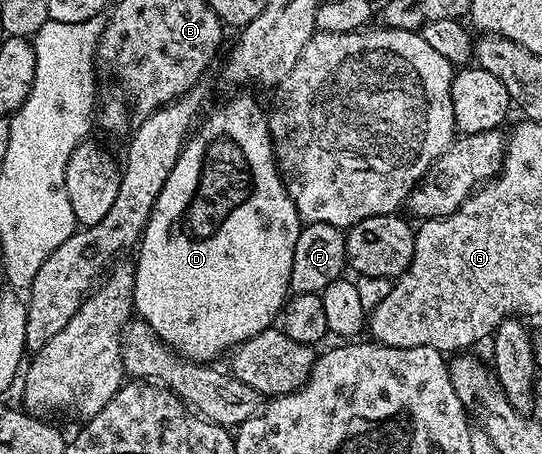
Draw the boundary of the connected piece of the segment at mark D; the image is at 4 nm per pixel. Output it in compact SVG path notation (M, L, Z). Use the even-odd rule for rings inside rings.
M237 92L226 106L221 106L205 123L192 131L191 137L181 149L175 168L171 168L171 176L167 176L167 184L159 192L153 205L145 232L141 235L139 249L136 251L137 262L133 271L133 308L140 321L146 322L161 337L165 345L176 354L188 358L190 362L209 364L216 354L224 355L232 351L234 346L245 342L251 336L270 329L278 321L282 307L290 293L289 277L291 276L291 260L295 256L295 244L299 240L303 223L297 215L295 204L285 190L285 181L277 170L277 160L273 157L273 138L269 135L269 115L266 107L260 106L249 92Z

